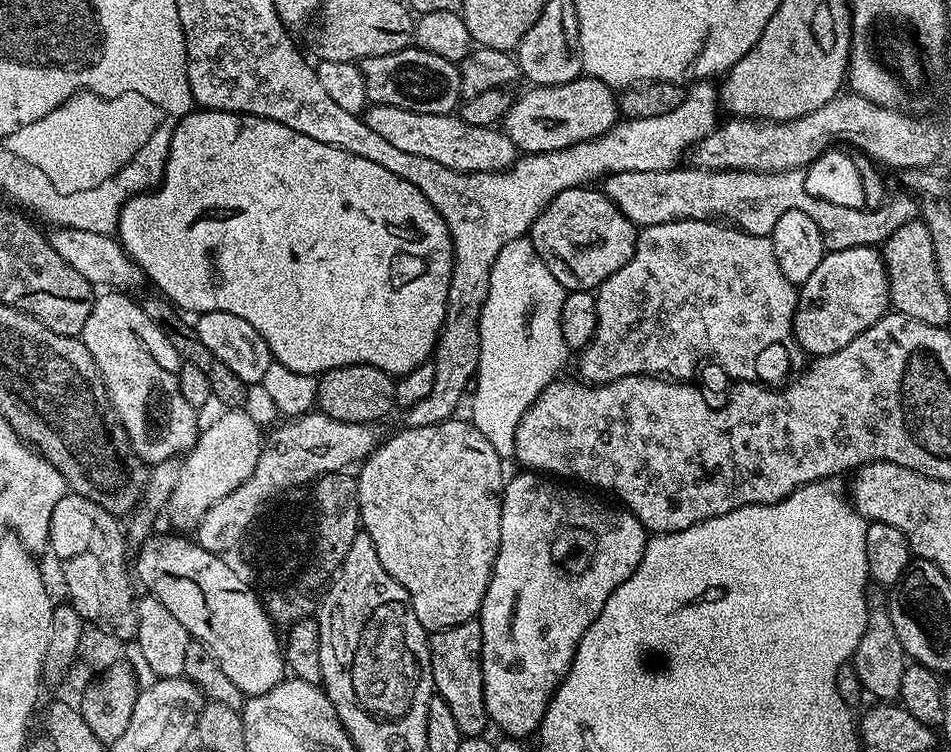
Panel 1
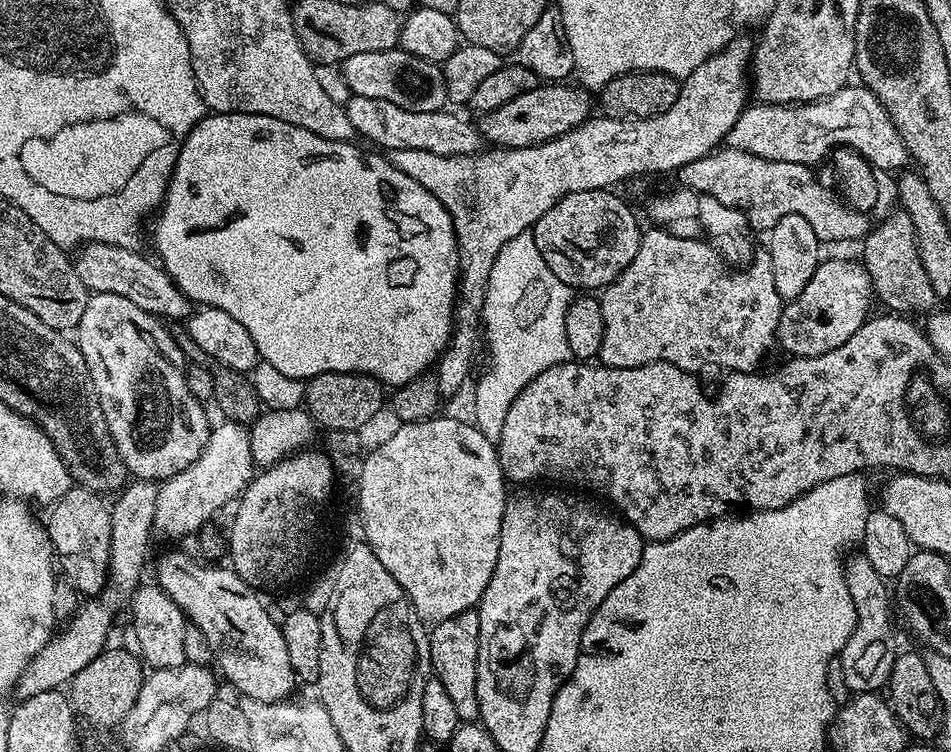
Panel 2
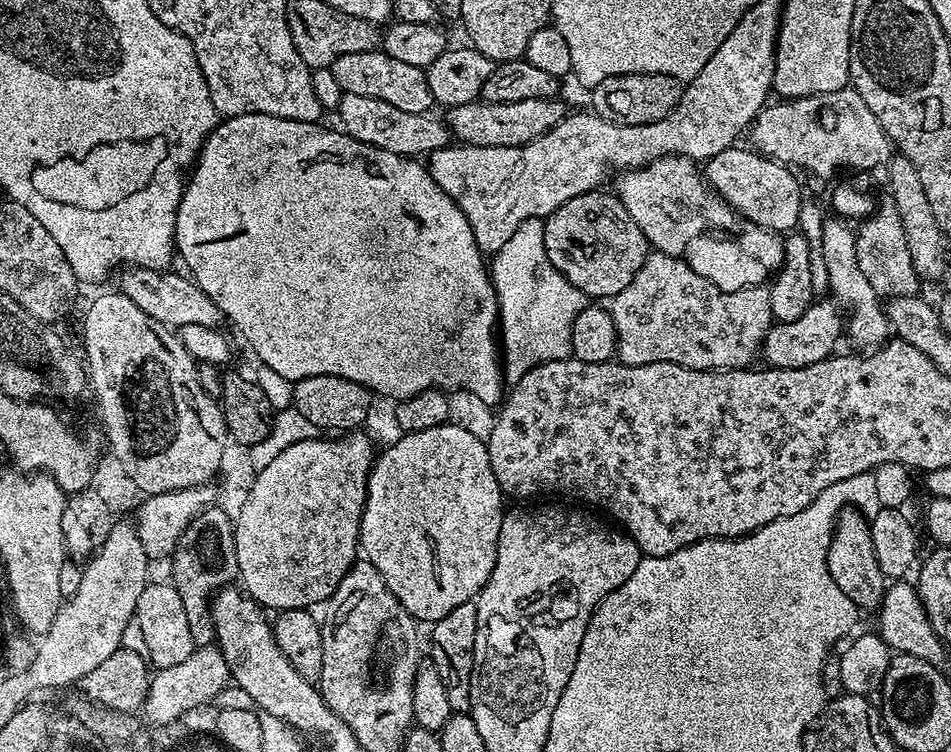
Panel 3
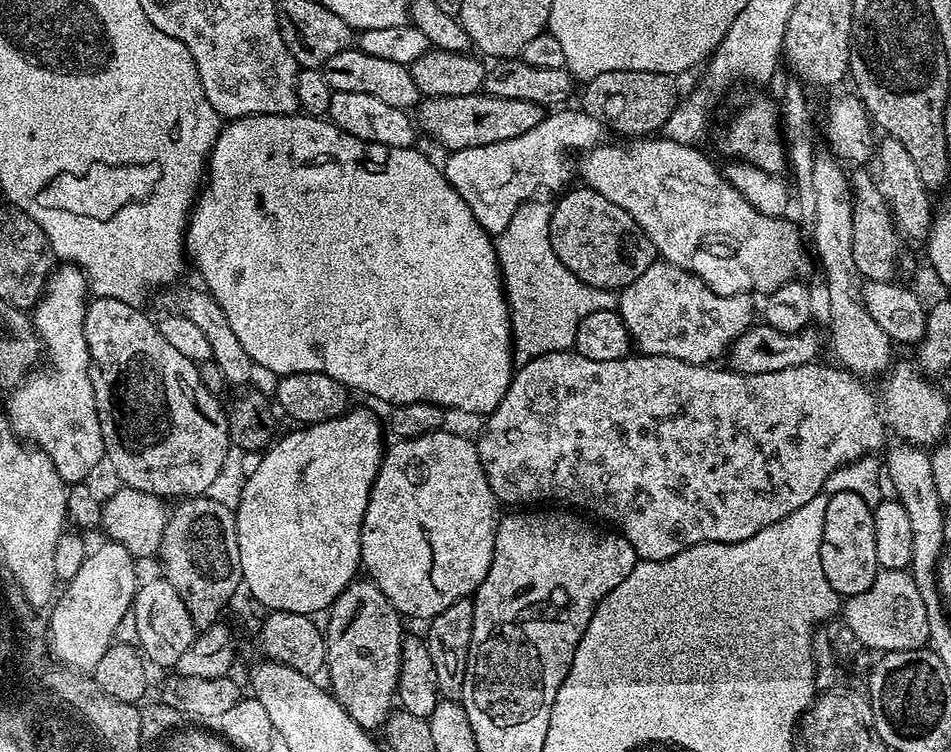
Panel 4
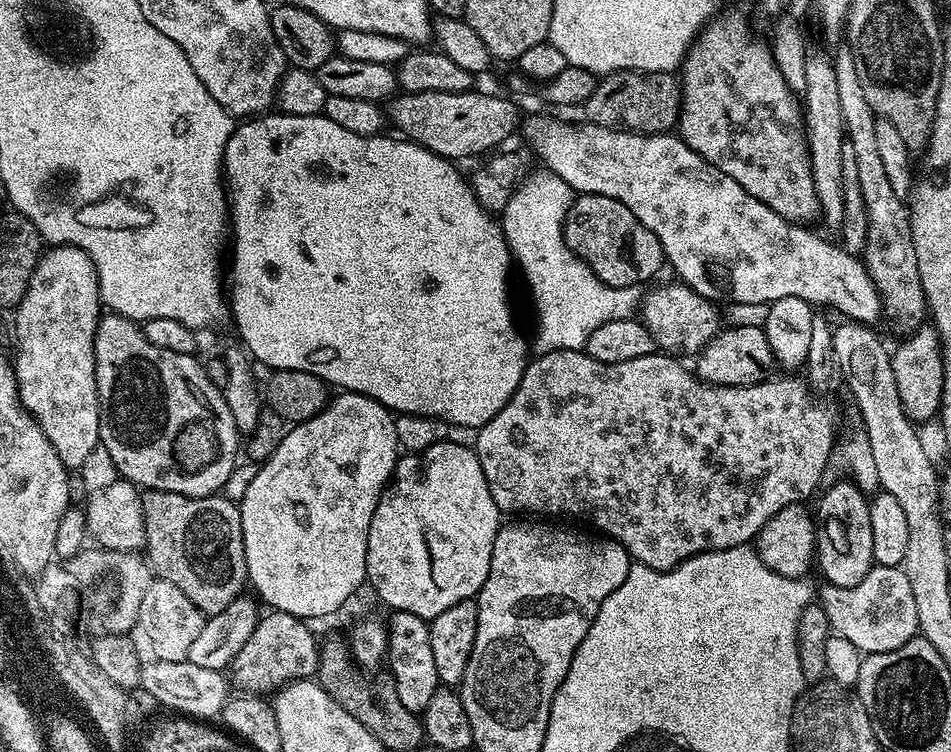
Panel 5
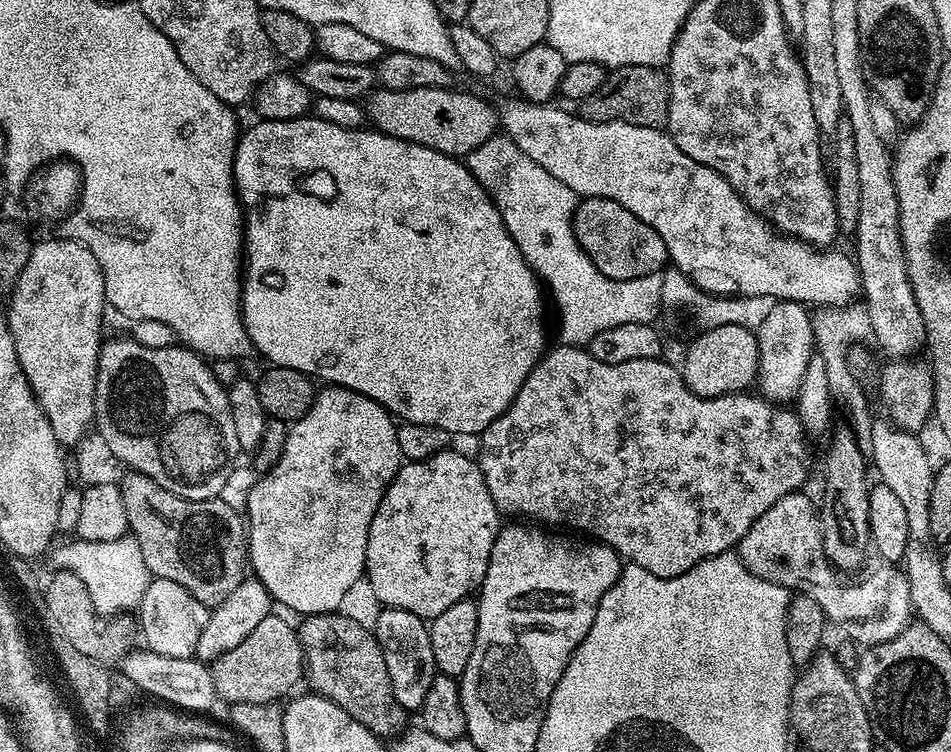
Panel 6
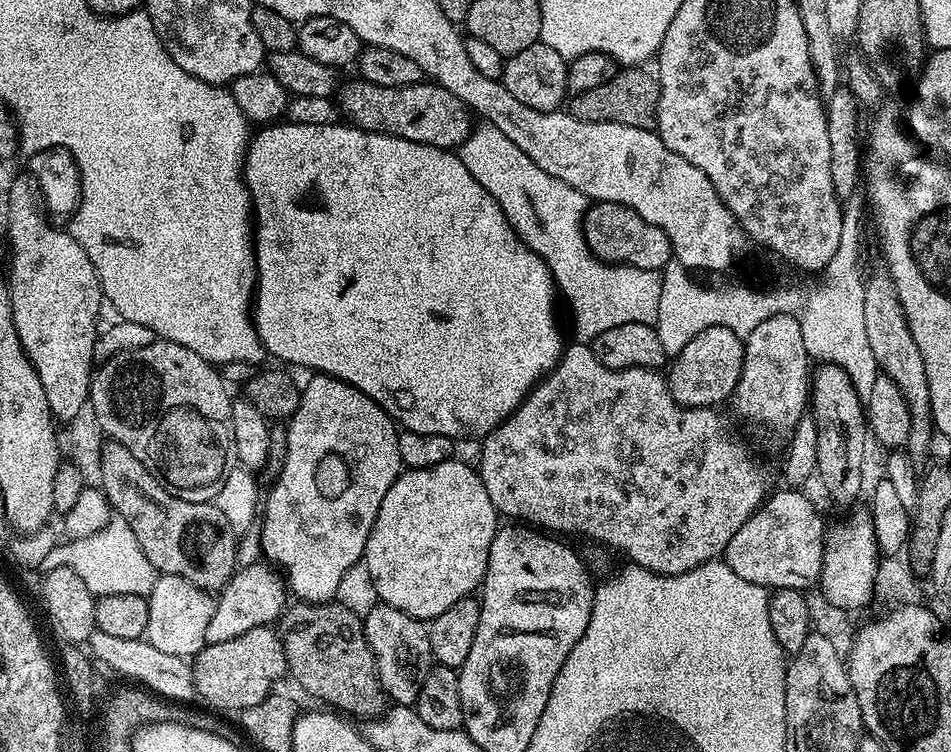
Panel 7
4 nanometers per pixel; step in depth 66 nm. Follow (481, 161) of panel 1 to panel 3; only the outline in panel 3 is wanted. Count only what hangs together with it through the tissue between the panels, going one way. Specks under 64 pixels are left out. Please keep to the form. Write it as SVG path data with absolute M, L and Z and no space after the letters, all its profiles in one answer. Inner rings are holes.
M349 92L341 93L339 106L334 112L338 115L341 131L356 141L378 146L382 150L390 150L390 154L420 158L440 148L447 148L450 144L450 133L441 119L439 121L432 118L429 113L412 114L380 98L363 97Z

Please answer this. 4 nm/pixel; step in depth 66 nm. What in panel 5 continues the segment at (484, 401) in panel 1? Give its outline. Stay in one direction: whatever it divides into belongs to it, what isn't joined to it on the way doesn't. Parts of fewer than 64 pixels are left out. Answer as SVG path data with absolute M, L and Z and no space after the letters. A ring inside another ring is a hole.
M529 171L506 202L502 213L504 237L508 251L518 265L518 272L520 268L532 291L532 304L536 307L535 351L543 354L580 350L598 326L633 319L641 311L642 292L637 286L619 288L602 282L586 261L568 249L564 241L564 218L570 210L574 193L570 185L553 172L539 171Z

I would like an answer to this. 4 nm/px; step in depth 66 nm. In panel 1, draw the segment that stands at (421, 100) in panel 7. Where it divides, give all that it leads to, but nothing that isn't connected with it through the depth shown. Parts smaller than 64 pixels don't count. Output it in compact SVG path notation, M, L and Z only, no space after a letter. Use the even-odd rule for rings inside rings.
M580 75L569 84L558 86L532 86L514 102L507 105L507 112L502 119L502 131L514 142L517 149L524 154L538 152L557 152L563 148L574 146L578 142L597 140L606 130L618 123L618 96L606 82L596 80L592 76Z

